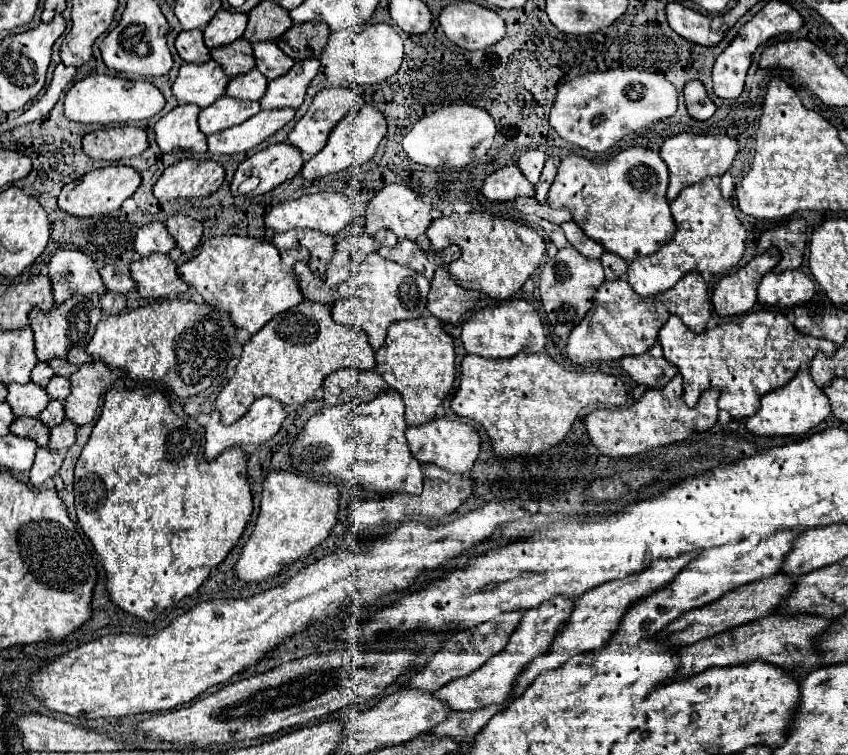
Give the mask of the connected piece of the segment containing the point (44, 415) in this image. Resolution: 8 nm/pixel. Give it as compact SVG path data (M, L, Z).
M50 401L48 407L38 415L38 421L42 421L46 427L56 427L64 421L64 409L62 401Z

